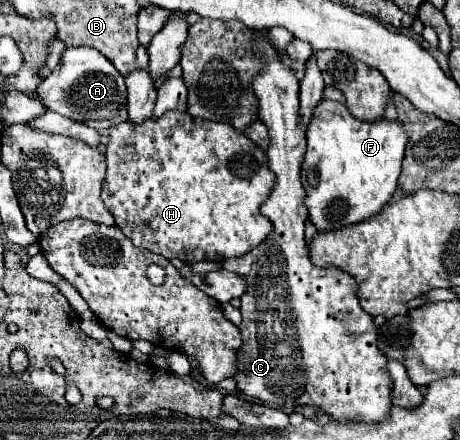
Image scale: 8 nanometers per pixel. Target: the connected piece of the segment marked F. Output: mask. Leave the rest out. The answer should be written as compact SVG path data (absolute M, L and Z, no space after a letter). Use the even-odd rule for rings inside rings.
M321 99L315 107L315 115L309 119L307 127L307 153L301 165L301 181L303 189L307 191L305 205L309 209L309 219L319 231L337 229L349 223L357 223L369 219L371 215L379 213L397 189L397 177L401 173L401 163L405 157L407 147L407 129L405 125L395 119L389 121L385 117L367 123L349 113L343 103Z

